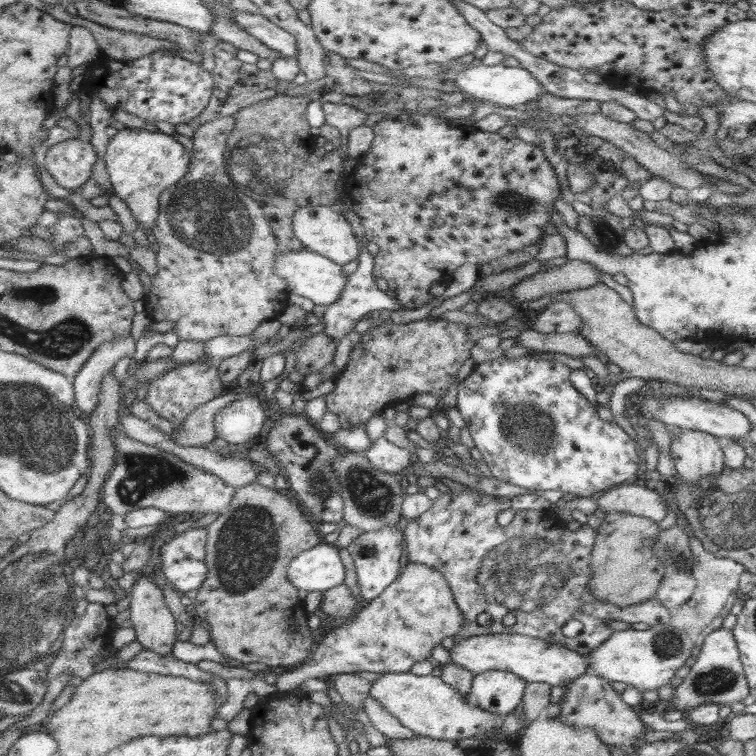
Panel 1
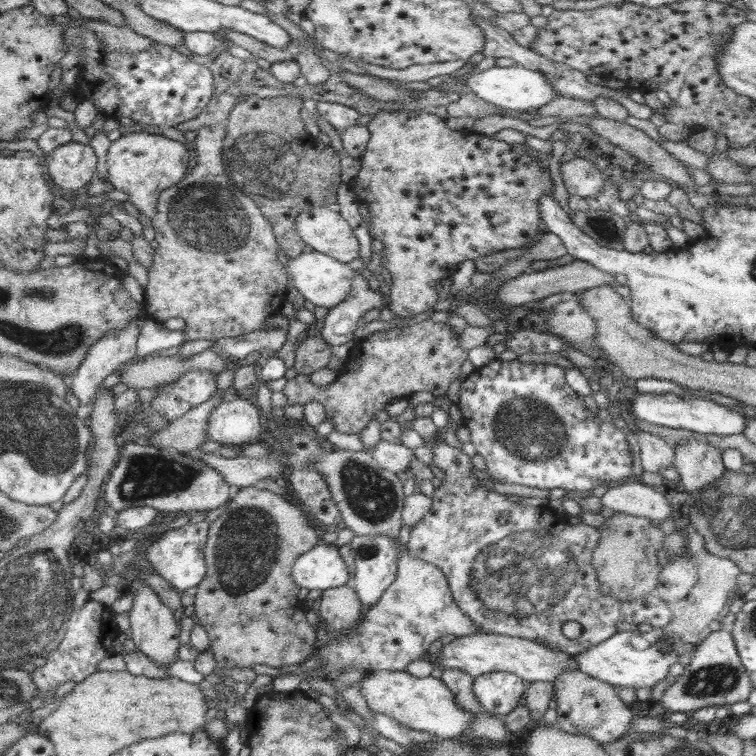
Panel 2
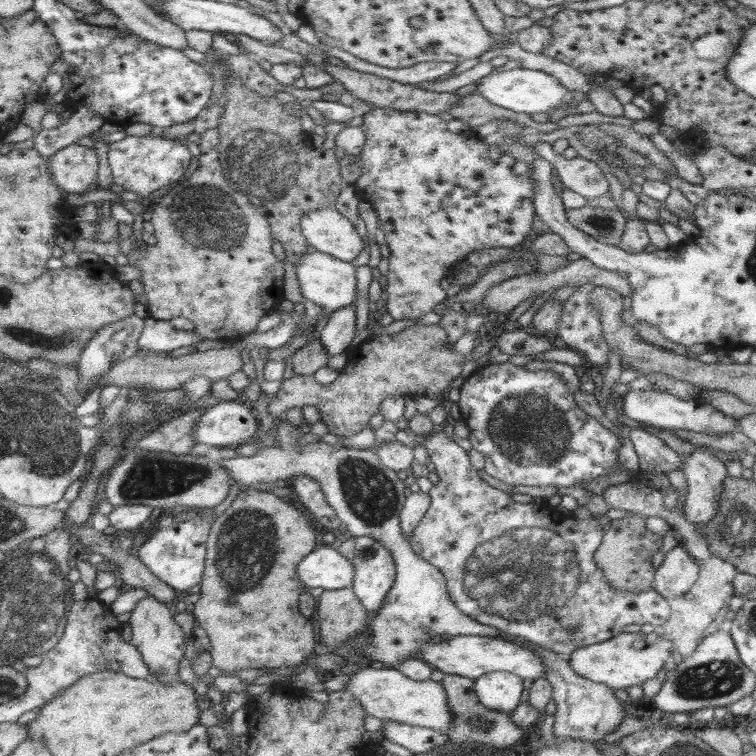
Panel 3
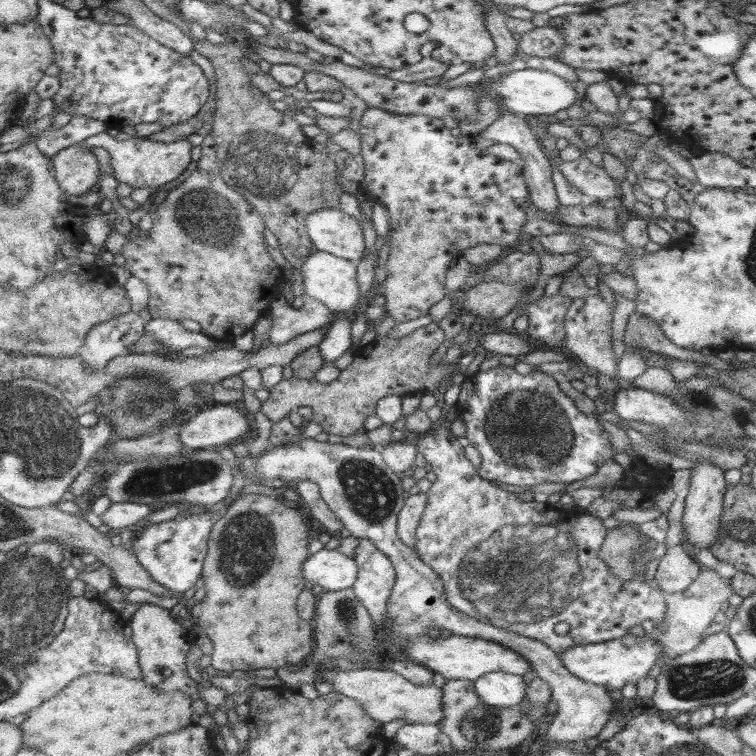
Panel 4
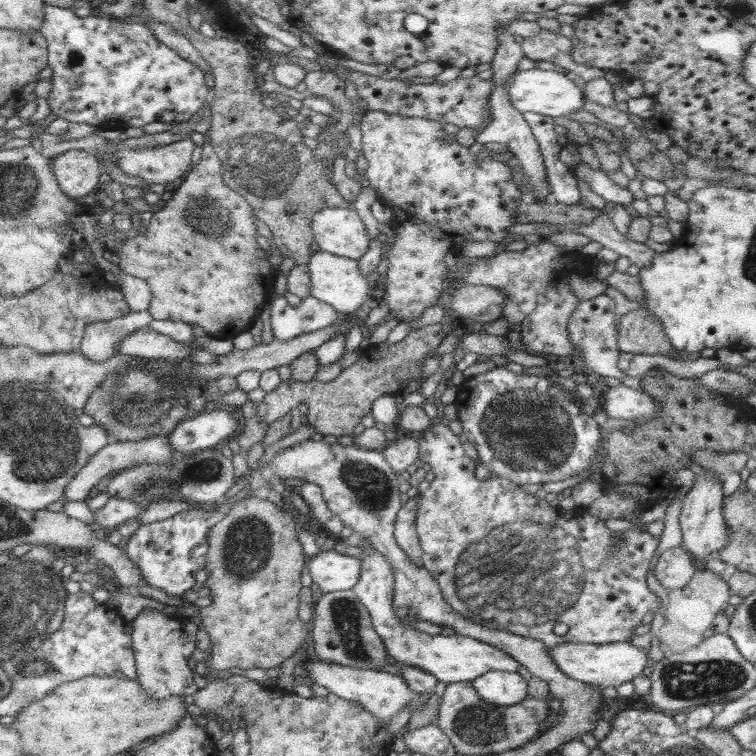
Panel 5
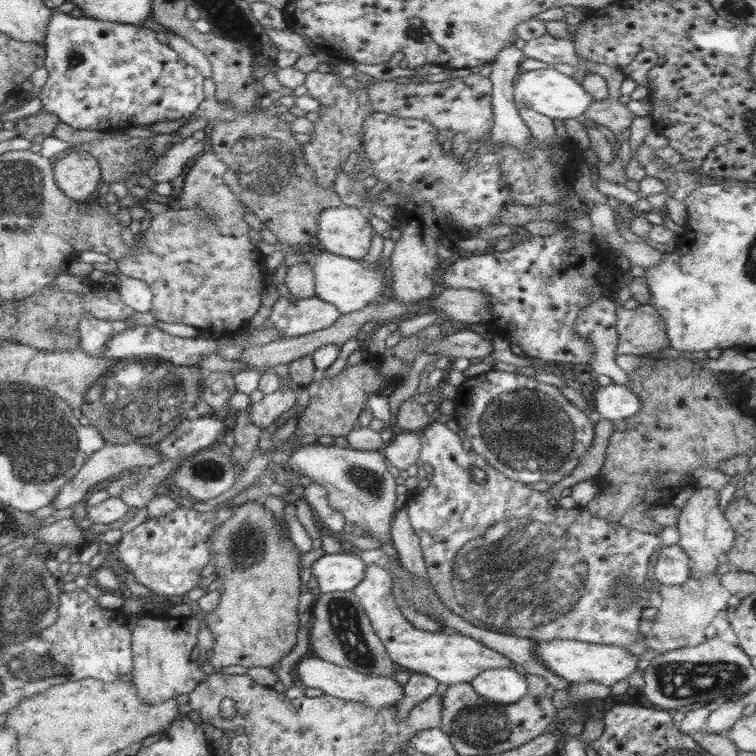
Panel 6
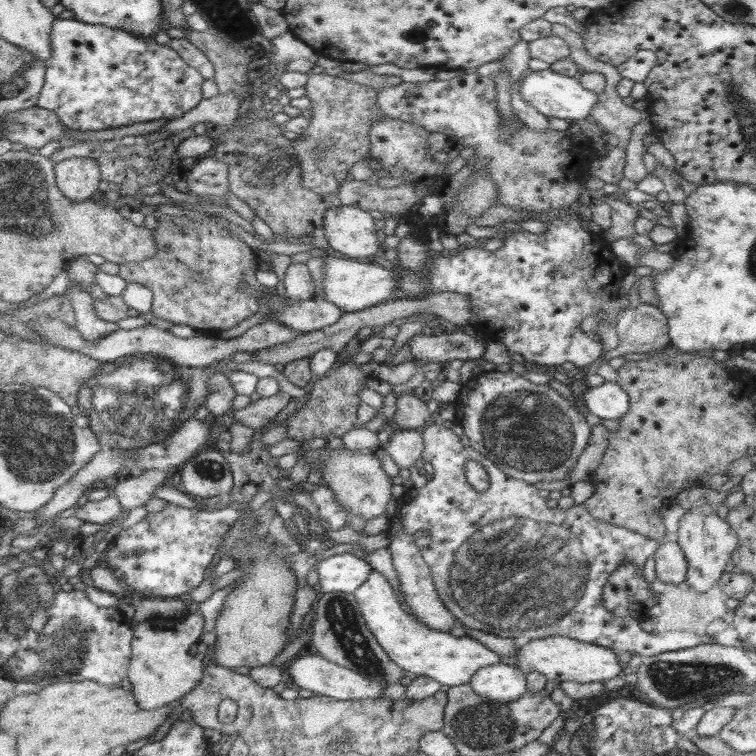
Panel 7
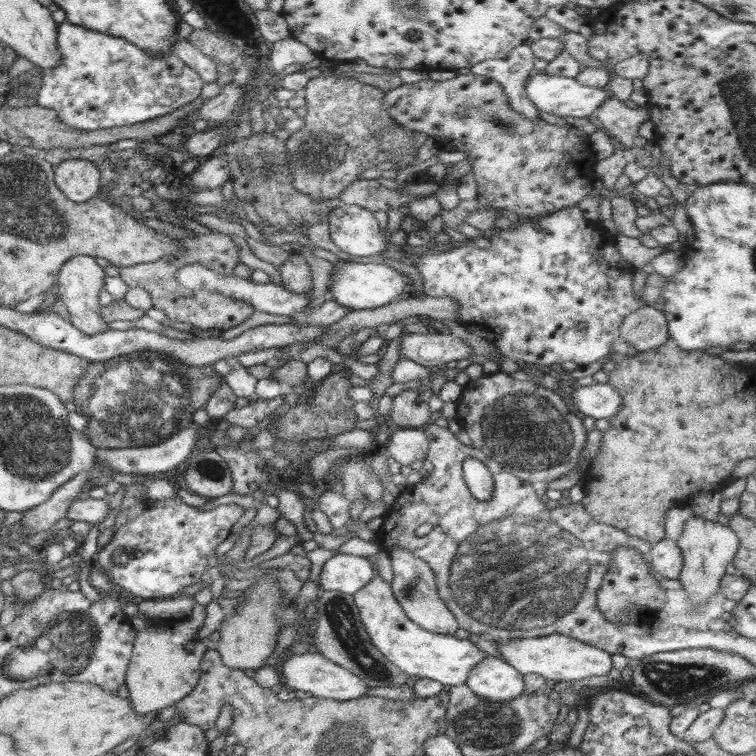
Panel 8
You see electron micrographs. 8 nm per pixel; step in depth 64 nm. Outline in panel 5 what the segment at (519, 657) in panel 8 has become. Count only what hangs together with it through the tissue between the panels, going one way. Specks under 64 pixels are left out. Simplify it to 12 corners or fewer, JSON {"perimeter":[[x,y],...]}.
{"perimeter":[[631,641],[548,648],[573,680],[617,688],[647,673]]}

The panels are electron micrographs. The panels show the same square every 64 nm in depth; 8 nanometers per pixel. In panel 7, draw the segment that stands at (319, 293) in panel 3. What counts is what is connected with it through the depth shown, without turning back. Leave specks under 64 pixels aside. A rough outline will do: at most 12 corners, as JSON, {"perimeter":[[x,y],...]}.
{"perimeter":[[328,254],[322,292],[344,313],[399,293],[396,271]]}

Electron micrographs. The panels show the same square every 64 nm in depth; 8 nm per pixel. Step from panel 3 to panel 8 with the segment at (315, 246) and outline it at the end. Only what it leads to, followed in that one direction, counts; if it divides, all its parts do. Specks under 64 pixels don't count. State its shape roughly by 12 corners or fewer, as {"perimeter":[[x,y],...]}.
{"perimeter":[[342,204],[330,212],[332,242],[350,256],[390,248],[372,213]]}

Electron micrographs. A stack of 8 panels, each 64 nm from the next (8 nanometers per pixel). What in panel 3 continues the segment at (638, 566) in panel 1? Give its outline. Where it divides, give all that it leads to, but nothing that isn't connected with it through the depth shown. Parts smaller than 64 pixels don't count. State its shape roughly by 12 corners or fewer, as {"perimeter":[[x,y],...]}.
{"perimeter":[[646,517],[604,528],[594,562],[614,590],[650,590],[662,536]]}

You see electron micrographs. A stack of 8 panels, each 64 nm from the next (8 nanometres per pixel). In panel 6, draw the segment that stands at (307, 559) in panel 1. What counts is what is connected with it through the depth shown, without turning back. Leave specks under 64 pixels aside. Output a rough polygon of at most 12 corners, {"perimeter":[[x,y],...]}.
{"perimeter":[[324,553],[310,570],[316,594],[352,591],[366,564]]}

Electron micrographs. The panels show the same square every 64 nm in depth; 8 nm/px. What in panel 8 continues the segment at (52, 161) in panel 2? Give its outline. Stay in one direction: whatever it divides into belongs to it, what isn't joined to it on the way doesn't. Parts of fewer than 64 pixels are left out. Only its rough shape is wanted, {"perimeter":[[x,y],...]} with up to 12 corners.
{"perimeter":[[86,160],[55,167],[55,186],[72,202],[100,191],[100,170]]}

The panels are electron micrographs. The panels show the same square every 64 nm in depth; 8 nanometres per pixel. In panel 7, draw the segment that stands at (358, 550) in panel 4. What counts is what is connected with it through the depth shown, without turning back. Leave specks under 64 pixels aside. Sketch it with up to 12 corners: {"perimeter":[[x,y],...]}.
{"perimeter":[[374,569],[353,593],[411,677],[469,683],[502,662],[474,638],[414,622]]}

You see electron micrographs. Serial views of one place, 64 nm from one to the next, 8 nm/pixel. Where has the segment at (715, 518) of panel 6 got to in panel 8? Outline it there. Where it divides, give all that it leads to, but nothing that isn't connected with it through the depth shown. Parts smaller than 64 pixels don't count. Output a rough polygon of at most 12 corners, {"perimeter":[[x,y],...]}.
{"perimeter":[[694,514],[677,545],[691,606],[719,590],[738,535]]}

